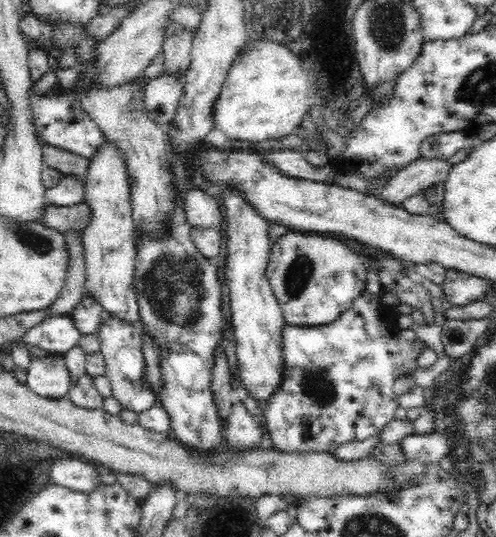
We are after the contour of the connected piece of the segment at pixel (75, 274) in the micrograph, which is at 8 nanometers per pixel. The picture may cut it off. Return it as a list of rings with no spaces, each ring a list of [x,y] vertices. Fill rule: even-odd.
[[[65,232],[63,235],[66,236],[67,248],[70,249],[70,267],[67,270],[67,278],[62,291],[59,293],[59,298],[48,308],[50,316],[70,315],[85,292],[84,274],[86,264],[81,234]]]

